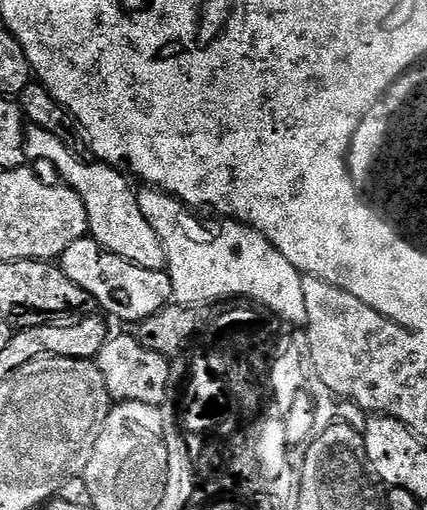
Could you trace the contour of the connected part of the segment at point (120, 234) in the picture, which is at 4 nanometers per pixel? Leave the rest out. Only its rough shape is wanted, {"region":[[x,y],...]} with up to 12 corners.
{"region":[[29,128],[26,156],[47,161],[85,201],[89,236],[149,269],[166,269],[160,235],[123,170],[81,161]]}

